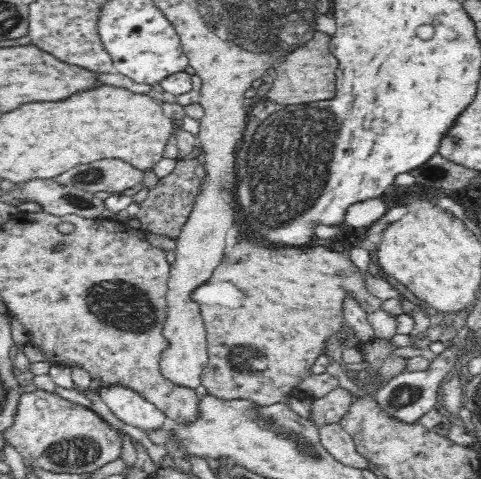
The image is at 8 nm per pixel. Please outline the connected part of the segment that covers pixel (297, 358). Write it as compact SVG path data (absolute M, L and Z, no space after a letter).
M243 230L237 237L236 245L233 245L232 251L220 261L218 269L214 269L214 275L210 277L210 281L204 281L202 285L198 285L192 292L191 298L198 304L200 317L206 330L206 341L208 348L208 363L201 373L201 385L204 385L211 396L227 399L227 400L248 400L257 406L267 405L286 405L288 397L302 397L300 391L296 389L296 383L300 383L302 379L308 376L306 369L310 367L322 353L324 353L324 343L340 334L340 327L346 325L343 316L344 297L351 293L359 304L367 311L372 313L380 308L382 300L374 297L366 290L364 279L355 264L350 260L348 252L326 251L324 247L308 247L308 249L274 249L254 237L248 237L248 230Z

